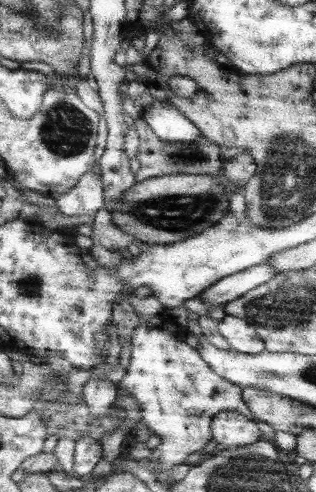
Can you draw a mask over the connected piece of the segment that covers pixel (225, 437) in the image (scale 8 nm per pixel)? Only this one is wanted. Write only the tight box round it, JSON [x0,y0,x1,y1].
[211,411,262,448]

